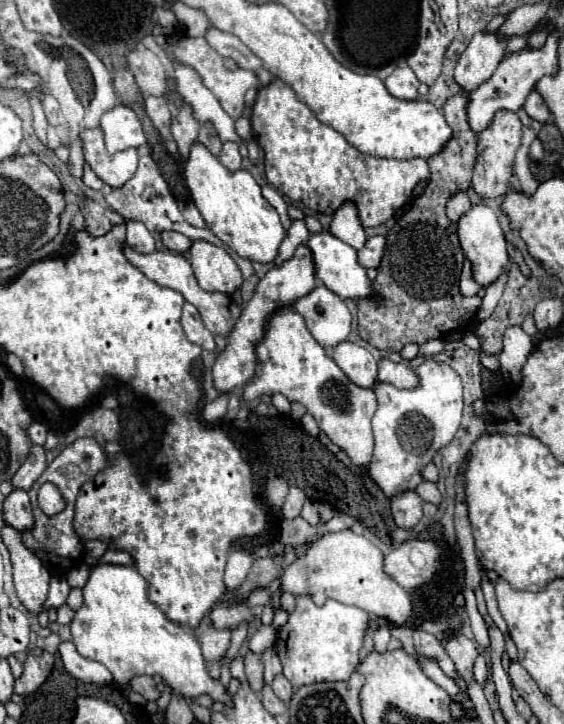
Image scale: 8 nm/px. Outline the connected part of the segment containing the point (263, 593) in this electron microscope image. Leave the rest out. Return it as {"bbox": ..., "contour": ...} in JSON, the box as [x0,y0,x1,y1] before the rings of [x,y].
{"bbox":[249,587,269,605],"contour":[[[255,587],[249,595],[249,603],[251,605],[265,605],[269,601],[269,593],[265,587]]]}

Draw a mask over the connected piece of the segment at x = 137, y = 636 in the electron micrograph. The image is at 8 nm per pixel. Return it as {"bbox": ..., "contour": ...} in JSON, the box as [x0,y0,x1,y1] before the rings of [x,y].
{"bbox":[71,565,233,707],"contour":[[[97,565],[83,587],[85,601],[71,623],[77,651],[87,659],[103,663],[121,687],[129,687],[129,681],[139,675],[159,675],[183,697],[207,693],[213,701],[233,707],[223,683],[209,675],[195,635],[167,619],[159,605],[149,599],[147,587],[147,581],[133,565]]]}

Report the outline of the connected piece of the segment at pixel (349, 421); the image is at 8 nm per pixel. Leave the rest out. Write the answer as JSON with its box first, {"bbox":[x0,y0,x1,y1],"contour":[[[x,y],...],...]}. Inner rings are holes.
{"bbox":[241,307,377,467],"contour":[[[281,307],[269,317],[265,325],[265,335],[255,345],[255,355],[255,377],[243,387],[241,399],[253,401],[261,395],[283,393],[289,401],[303,403],[307,411],[315,417],[319,429],[325,431],[327,437],[343,451],[347,451],[355,465],[367,467],[373,455],[371,417],[377,409],[377,397],[373,389],[357,387],[337,367],[333,357],[329,357],[329,351],[313,339],[313,335],[305,327],[305,319],[293,307]]]}

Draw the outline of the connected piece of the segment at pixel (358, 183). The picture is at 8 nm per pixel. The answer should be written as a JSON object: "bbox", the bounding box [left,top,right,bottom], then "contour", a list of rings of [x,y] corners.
{"bbox":[251,79,429,227],"contour":[[[273,79],[267,87],[259,89],[251,125],[265,153],[267,181],[279,193],[323,215],[333,215],[349,201],[357,207],[363,227],[375,227],[391,219],[409,201],[417,181],[429,177],[425,159],[397,161],[359,153],[341,133],[321,123],[281,79]]]}

